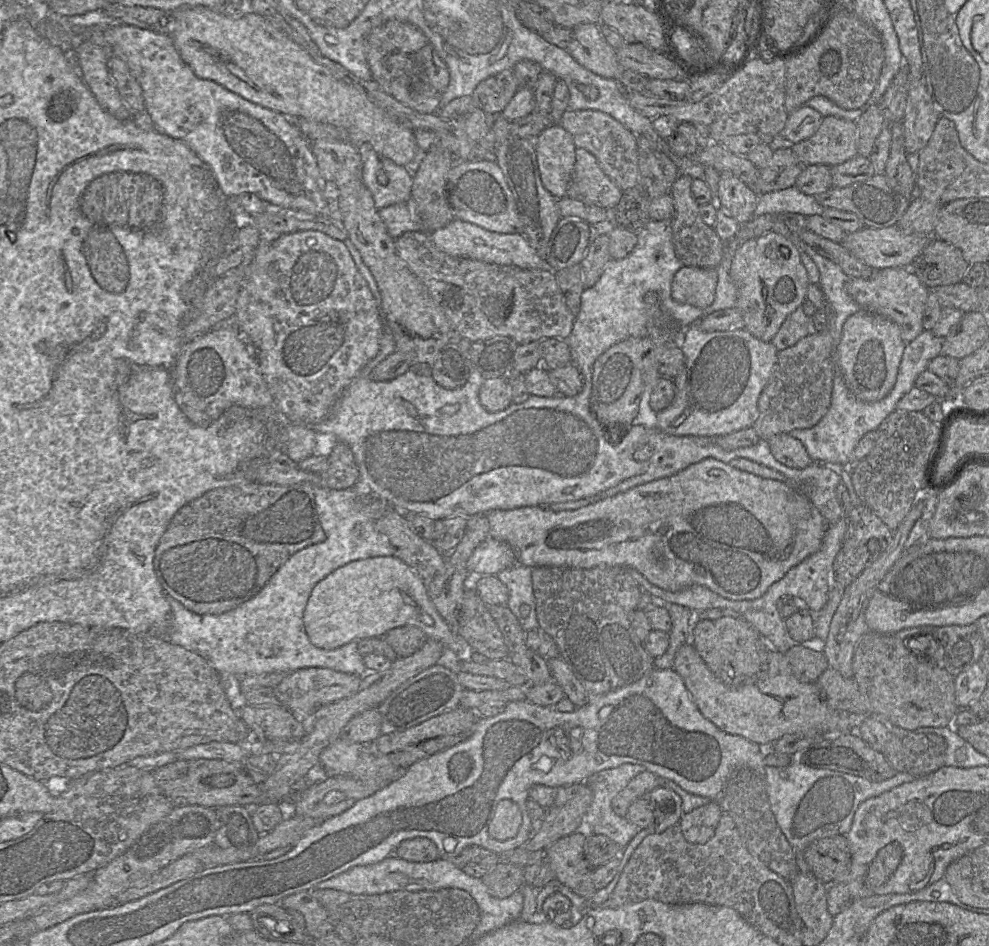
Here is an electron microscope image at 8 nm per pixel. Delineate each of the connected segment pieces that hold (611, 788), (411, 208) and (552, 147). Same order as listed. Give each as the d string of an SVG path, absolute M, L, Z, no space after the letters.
M638 764L622 765L609 771L599 771L603 773L593 774L586 779L585 782L591 789L593 798L585 814L584 824L590 833L605 835L620 847L625 848L635 835L640 832L641 828L625 817L615 814L612 810L612 800L635 776L645 771L645 767Z
M414 200L394 204L379 210L380 218L393 239L410 231L423 231Z
M551 124L536 138L535 147L543 185L557 200L567 196L576 159L571 135L560 124Z

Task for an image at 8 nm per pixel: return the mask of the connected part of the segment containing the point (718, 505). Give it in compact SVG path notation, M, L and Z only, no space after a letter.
M713 458L704 459L671 476L638 485L626 492L576 510L552 511L542 506L526 506L512 510L493 510L487 513L487 517L490 525L488 537L506 542L513 549L517 562L521 565L531 568L553 566L579 569L602 565L630 567L639 571L650 583L667 591L673 592L691 585L703 585L731 600L753 600L761 597L773 583L779 581L790 569L820 548L829 526L815 505L790 485L738 470Z

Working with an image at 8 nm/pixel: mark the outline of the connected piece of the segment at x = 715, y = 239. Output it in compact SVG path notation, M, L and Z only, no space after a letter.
M680 174L670 191L674 204L672 243L675 255L683 266L715 269L722 261L725 243L718 237L715 229L706 225L701 219L699 205L691 191L692 180L690 176Z

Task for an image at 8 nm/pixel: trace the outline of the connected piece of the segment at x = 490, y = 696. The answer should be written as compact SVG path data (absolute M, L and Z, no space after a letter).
M515 686L505 691L475 692L464 689L459 707L489 718L500 714L509 703L523 700L526 700L525 691Z

